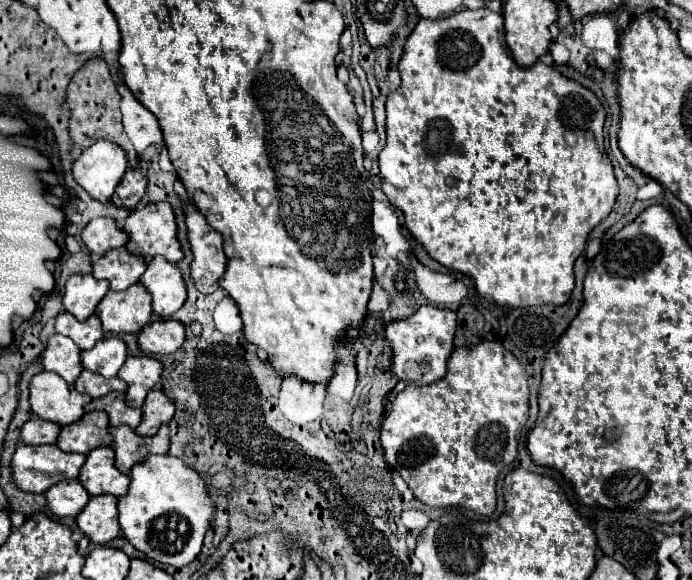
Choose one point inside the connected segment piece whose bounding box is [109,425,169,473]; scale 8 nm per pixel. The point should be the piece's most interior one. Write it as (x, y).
(129, 449)

